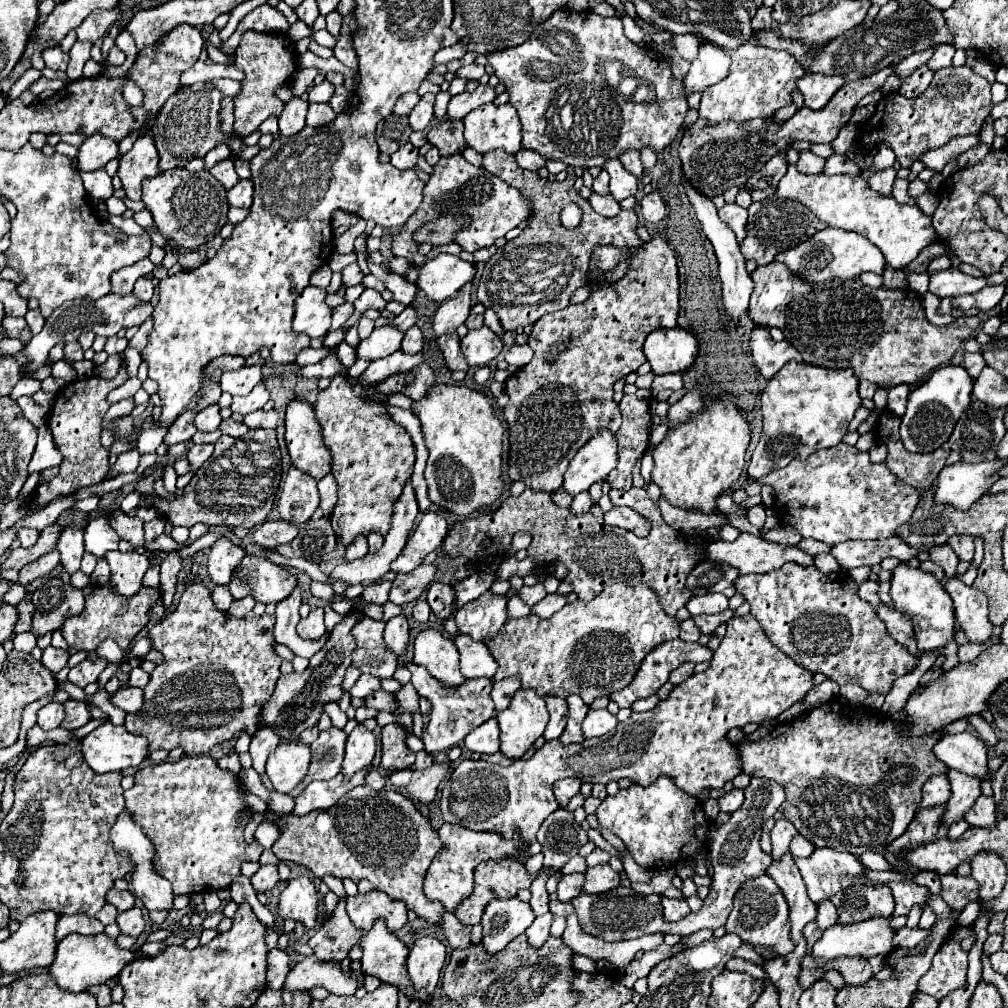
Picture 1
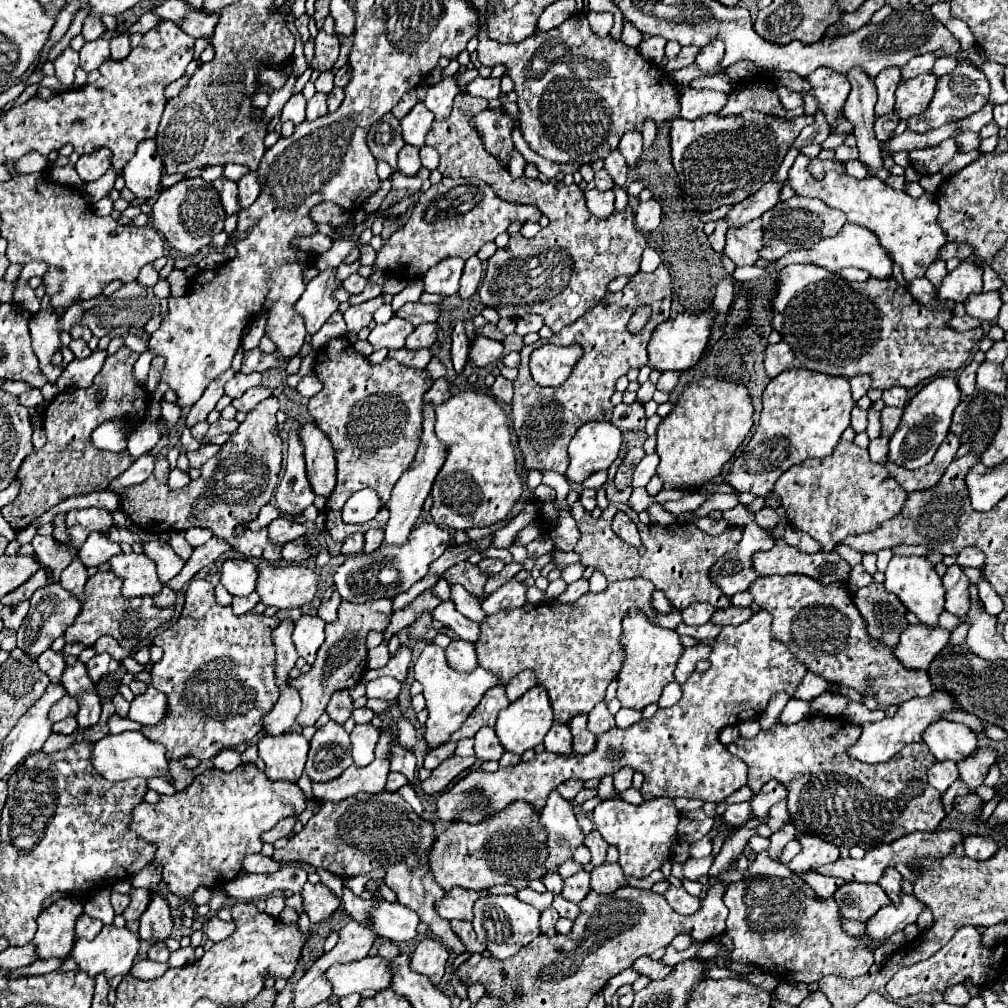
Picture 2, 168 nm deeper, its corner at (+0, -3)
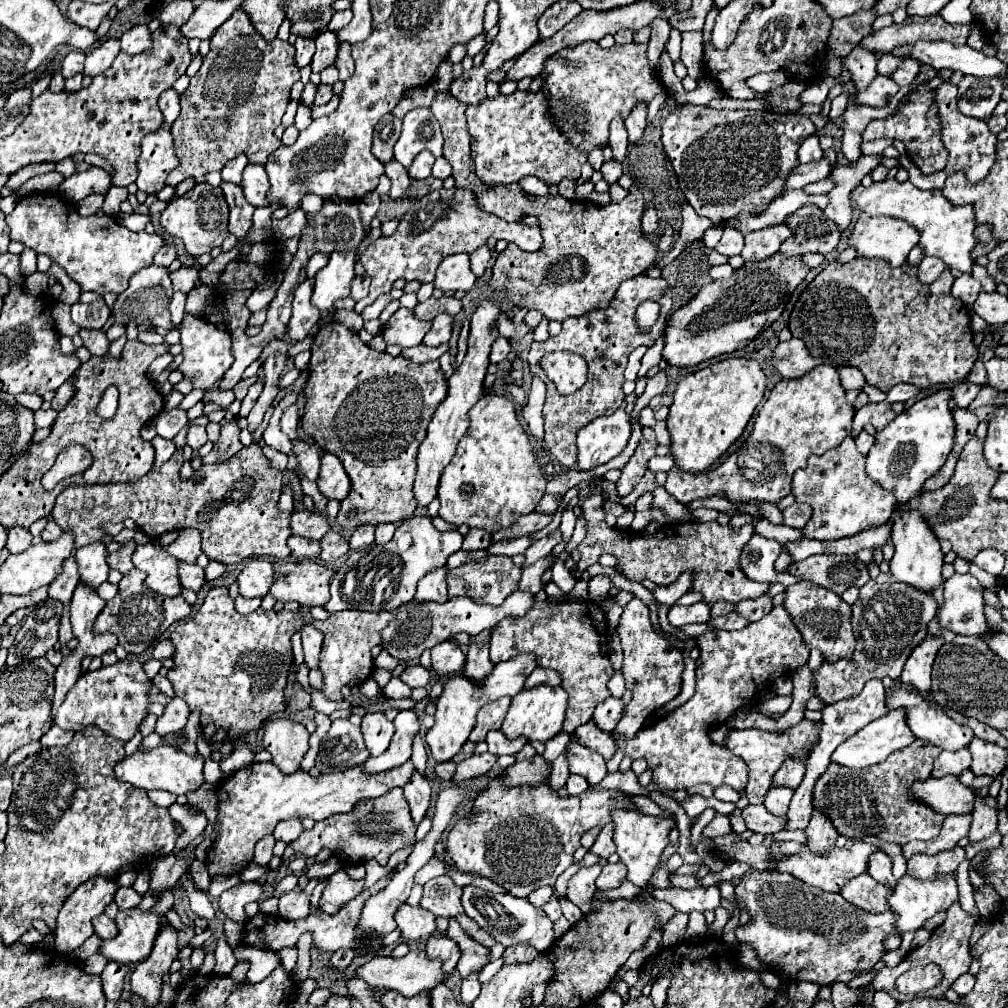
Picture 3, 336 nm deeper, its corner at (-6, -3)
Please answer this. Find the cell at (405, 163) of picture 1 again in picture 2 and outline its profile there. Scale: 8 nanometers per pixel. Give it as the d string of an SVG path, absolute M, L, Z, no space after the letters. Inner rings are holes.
M406 145L400 153L398 153L398 171L402 171L408 177L414 177L420 171L420 157L418 157L418 147L410 147Z

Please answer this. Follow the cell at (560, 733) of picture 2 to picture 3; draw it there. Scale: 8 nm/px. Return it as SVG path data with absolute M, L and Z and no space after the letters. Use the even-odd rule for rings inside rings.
M572 739L572 743L570 743L568 763L570 763L570 773L586 777L586 781L590 785L598 785L608 775L604 757L600 757L596 751L580 745L576 739Z

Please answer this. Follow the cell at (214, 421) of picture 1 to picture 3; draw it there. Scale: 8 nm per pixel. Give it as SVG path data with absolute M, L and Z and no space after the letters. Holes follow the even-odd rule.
M192 425L190 431L188 431L188 445L190 445L194 451L198 451L206 441L208 441L208 439L206 439L206 429L204 429L202 425Z

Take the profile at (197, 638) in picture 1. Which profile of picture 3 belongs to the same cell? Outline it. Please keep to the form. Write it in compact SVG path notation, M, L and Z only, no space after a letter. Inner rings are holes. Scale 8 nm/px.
M214 587L204 599L200 611L188 621L180 623L172 633L170 641L176 647L174 667L168 673L178 697L190 707L200 707L200 727L208 741L236 741L248 731L258 731L272 717L284 713L284 687L288 681L288 667L292 665L292 643L290 637L304 627L300 611L264 611L262 607L250 615L240 615L234 609L234 601L228 595L228 587Z

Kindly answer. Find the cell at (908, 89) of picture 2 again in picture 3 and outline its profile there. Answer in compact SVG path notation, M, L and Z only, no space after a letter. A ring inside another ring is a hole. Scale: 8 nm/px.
M942 83L938 89L936 89L936 105L940 109L940 119L942 119L942 141L944 141L944 147L948 149L950 157L948 157L948 163L944 167L944 171L948 175L956 173L956 171L964 171L966 179L970 183L980 183L990 167L994 165L994 159L996 159L996 135L988 129L986 121L982 119L974 119L974 117L966 117L958 111L956 107L956 99L958 99L958 89L956 85L952 83Z

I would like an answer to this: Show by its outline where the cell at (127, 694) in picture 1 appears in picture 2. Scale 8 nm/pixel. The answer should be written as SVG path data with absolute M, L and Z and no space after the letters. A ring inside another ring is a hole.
M148 685L146 693L136 695L130 703L128 717L140 725L156 725L166 713L166 695Z

